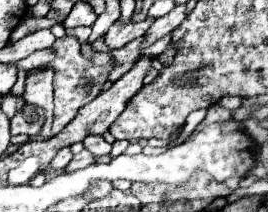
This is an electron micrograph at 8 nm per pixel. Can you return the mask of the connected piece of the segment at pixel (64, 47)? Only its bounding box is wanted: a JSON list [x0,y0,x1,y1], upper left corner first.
[49,36,113,136]

